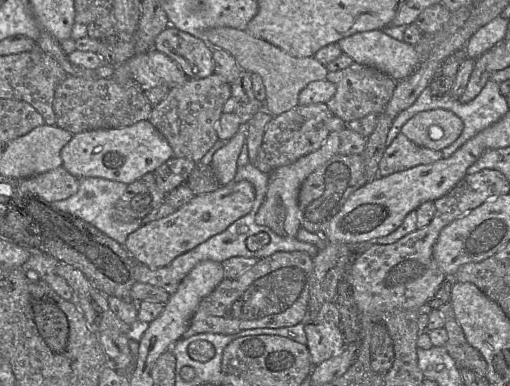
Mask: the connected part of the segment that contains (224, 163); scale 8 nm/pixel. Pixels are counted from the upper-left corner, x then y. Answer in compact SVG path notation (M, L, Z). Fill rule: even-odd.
M248 123L240 124L238 132L212 158L211 167L221 186L229 185L237 172L237 160L246 143Z

